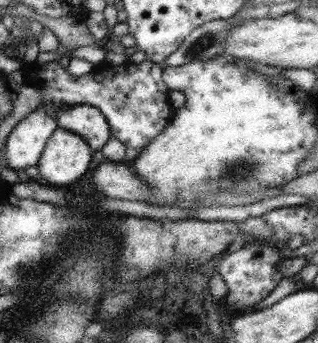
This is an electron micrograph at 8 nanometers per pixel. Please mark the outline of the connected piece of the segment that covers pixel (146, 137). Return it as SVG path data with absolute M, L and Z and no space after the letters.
M56 50L62 60L52 60L44 64L22 64L22 70L26 72L26 80L30 86L40 90L40 104L36 106L38 112L48 114L50 118L56 118L56 114L70 106L88 104L102 112L110 126L110 134L114 140L120 140L126 146L126 164L134 162L140 152L160 134L162 128L168 126L172 120L172 106L168 100L168 86L162 80L162 68L156 62L144 60L142 64L124 62L124 72L112 72L112 76L104 76L104 80L96 80L94 72L86 76L70 76L66 72L66 64L70 58L64 58L68 50Z

